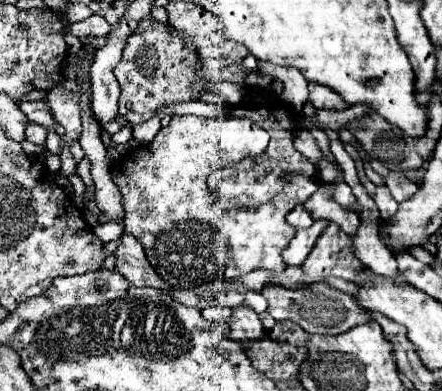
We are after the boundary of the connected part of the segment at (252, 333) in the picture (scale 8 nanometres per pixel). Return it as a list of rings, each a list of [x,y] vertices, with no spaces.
[[[239,305],[233,309],[233,321],[229,329],[231,329],[231,337],[241,345],[245,345],[247,341],[257,341],[259,337],[265,335],[259,315],[245,305]]]

